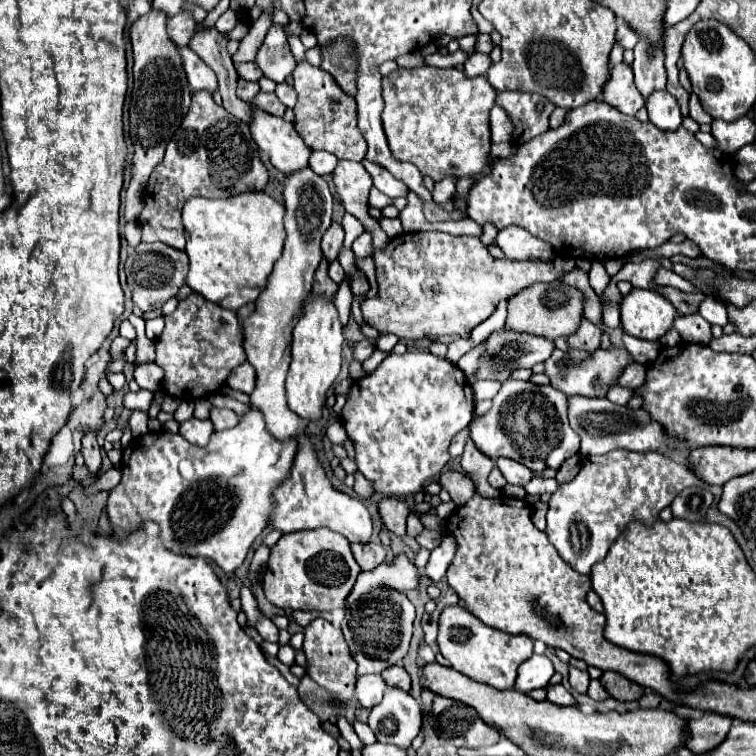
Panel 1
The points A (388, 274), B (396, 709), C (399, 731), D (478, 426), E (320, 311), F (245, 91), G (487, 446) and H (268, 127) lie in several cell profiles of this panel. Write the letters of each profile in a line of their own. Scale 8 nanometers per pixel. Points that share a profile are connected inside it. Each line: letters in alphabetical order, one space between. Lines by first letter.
A
B C
D G
E
F
H

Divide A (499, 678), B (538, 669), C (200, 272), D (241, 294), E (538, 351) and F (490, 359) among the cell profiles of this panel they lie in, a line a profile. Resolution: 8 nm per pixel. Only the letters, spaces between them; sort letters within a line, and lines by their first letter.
A
B
C D
E F

